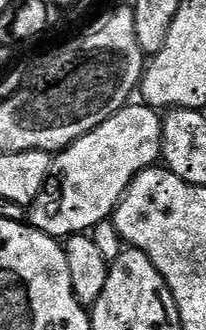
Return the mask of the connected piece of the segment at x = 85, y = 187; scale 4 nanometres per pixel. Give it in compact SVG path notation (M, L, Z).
M146 103L135 104L124 105L112 117L105 119L105 123L54 154L49 179L45 187L41 187L41 195L37 195L35 202L29 206L29 223L34 229L56 239L76 237L79 233L95 230L97 223L108 220L114 214L131 180L160 160L163 152L163 117Z

